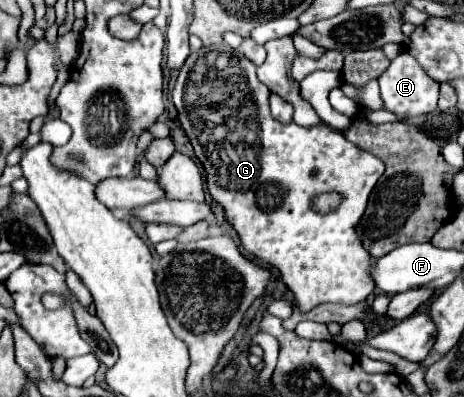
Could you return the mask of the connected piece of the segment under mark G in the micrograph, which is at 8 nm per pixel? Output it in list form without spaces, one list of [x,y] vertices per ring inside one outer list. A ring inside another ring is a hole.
[[[228,45],[202,47],[190,53],[182,65],[172,89],[172,101],[178,109],[178,121],[194,147],[194,155],[204,167],[208,193],[224,209],[226,219],[240,235],[242,247],[266,265],[278,269],[282,283],[300,301],[300,311],[308,313],[322,303],[356,305],[366,301],[374,283],[368,279],[372,257],[356,239],[354,227],[364,213],[370,191],[384,173],[384,163],[348,143],[344,135],[324,123],[314,127],[300,127],[296,123],[280,123],[270,115],[270,91],[256,77],[256,65],[250,63],[240,51]],[[324,191],[344,193],[346,199],[334,213],[318,215],[306,211],[306,203]]]

